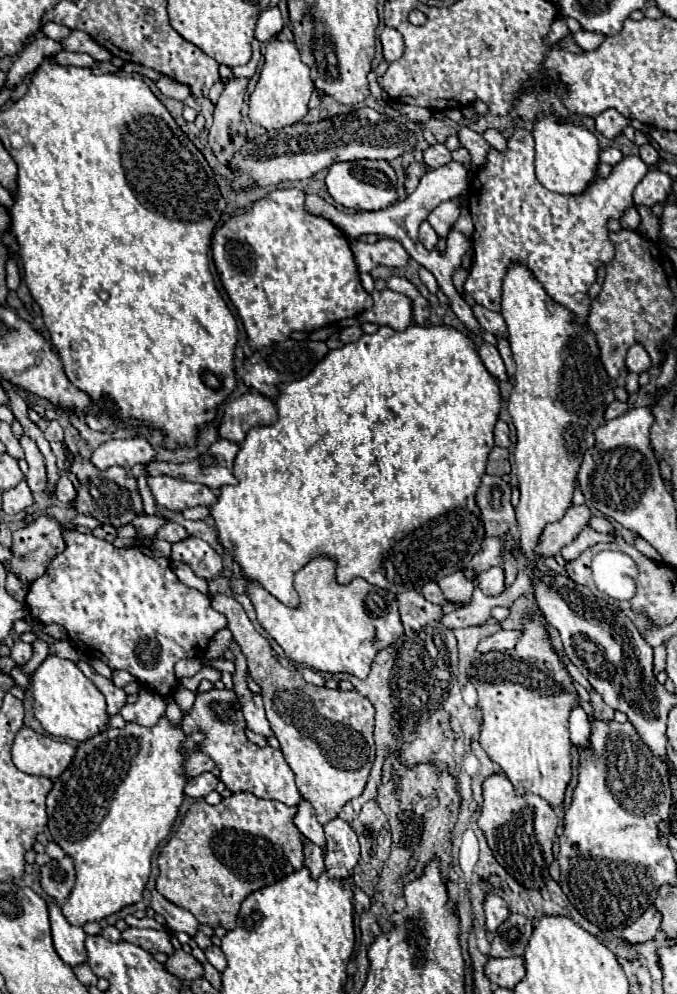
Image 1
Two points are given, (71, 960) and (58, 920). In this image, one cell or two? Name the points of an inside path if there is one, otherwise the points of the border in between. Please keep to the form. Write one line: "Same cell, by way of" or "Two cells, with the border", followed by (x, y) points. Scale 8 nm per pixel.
Same cell, by way of (61, 940)

